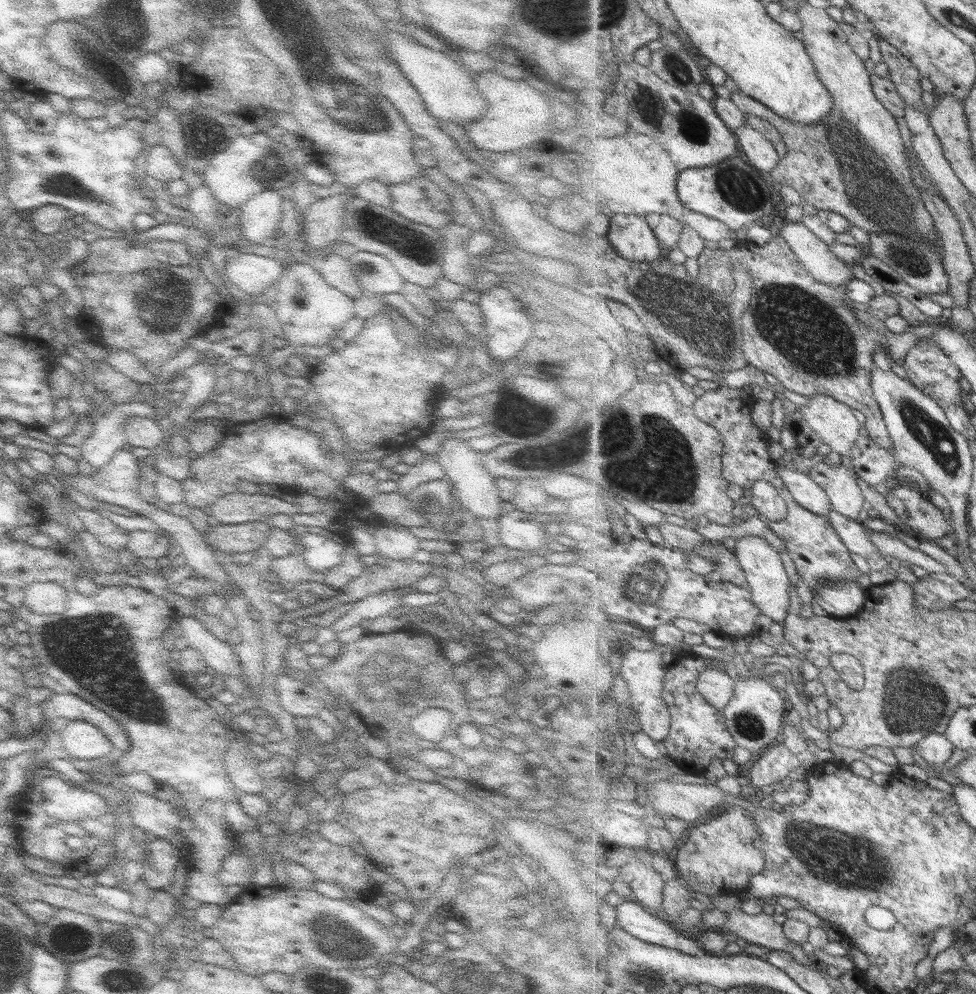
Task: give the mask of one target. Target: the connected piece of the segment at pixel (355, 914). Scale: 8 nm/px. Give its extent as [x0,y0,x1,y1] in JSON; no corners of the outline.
[210,883,400,976]

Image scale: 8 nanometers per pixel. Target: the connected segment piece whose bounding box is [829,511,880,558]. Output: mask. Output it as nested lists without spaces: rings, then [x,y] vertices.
[[[834,511],[830,513],[829,519],[852,554],[870,558],[870,556],[880,553],[880,549],[876,547],[876,543],[870,537],[870,529],[864,522],[852,520]]]

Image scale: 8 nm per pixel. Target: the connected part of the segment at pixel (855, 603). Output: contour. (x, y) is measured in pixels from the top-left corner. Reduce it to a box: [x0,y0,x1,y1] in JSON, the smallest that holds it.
[816,580,868,618]

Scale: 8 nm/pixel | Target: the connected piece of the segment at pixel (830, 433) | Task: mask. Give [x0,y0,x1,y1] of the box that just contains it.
[798,394,865,456]

